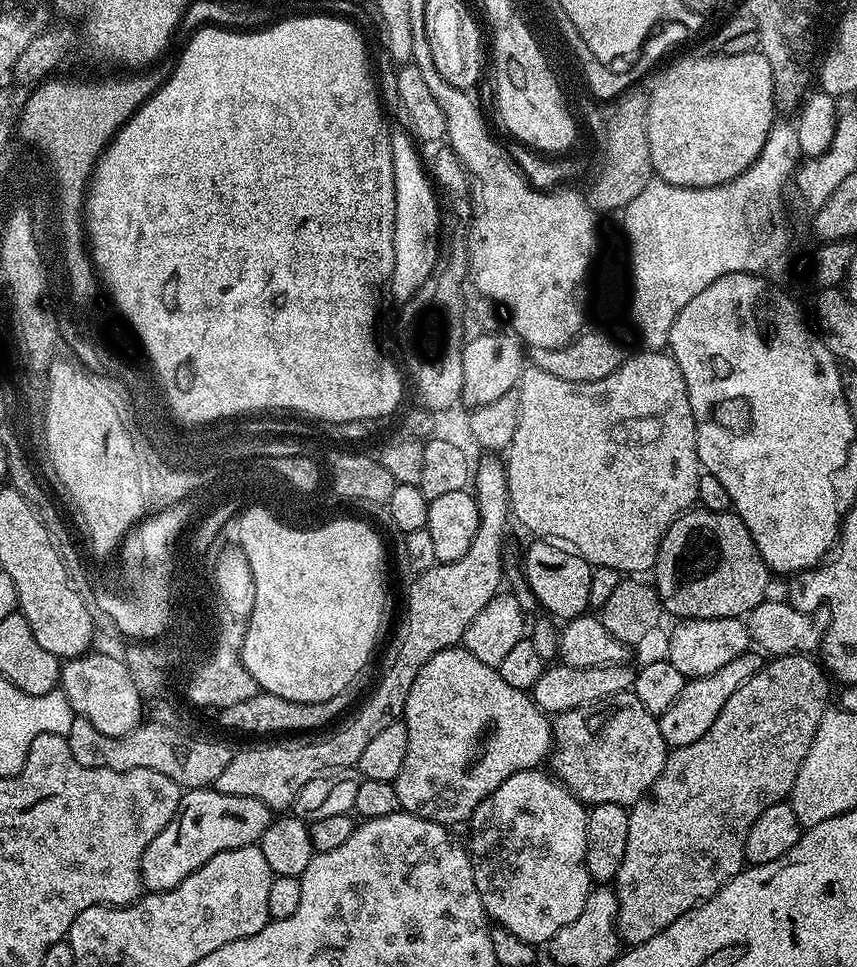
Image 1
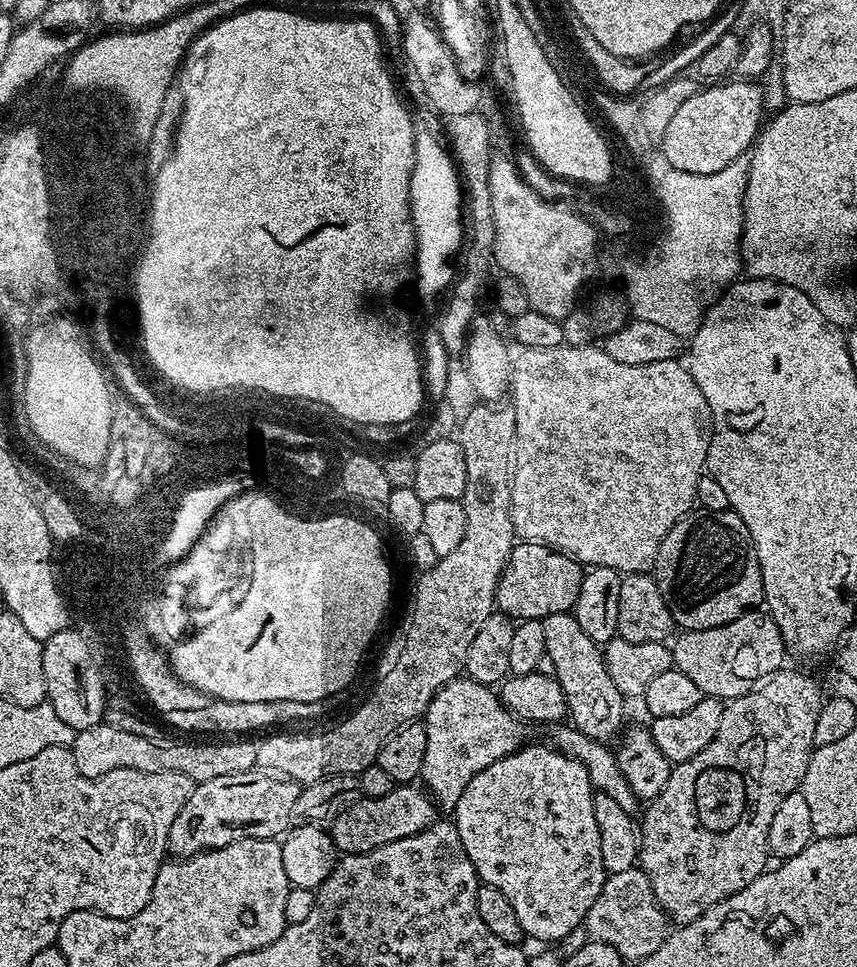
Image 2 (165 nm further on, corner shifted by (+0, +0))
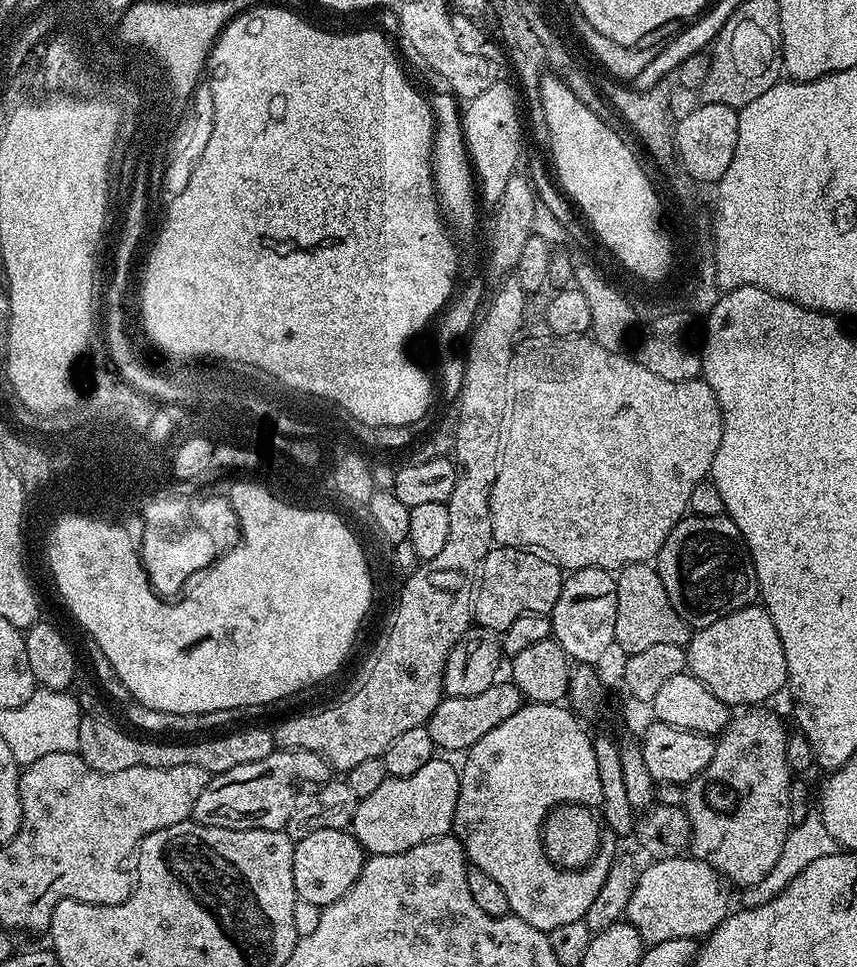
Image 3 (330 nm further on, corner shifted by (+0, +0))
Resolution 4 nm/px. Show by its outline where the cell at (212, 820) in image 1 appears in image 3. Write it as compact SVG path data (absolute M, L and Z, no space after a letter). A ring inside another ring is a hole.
M297 748L273 750L262 762L246 762L246 766L215 773L202 794L198 794L198 802L192 804L191 819L215 828L261 828L279 832L287 829L297 804L301 803L300 791L321 788L333 776L333 769L323 756Z

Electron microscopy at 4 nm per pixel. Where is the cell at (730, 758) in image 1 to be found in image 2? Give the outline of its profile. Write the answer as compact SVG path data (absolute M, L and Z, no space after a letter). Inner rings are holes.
M791 666L781 668L773 676L751 688L746 694L735 696L733 700L725 703L722 726L718 726L718 734L714 734L714 742L710 742L710 746L706 746L706 750L694 754L694 758L675 765L670 778L666 778L666 786L662 786L659 794L643 809L644 821L641 819L638 824L640 833L638 866L648 875L648 881L654 890L654 898L659 902L660 909L668 915L668 919L673 925L688 924L694 918L706 914L706 910L710 910L710 906L730 898L730 894L738 894L738 890L750 886L750 882L754 882L754 878L758 878L769 867L770 821L774 819L774 814L778 811L782 798L786 794L797 791L804 780L806 766L812 757L813 748L816 747L814 725L818 722L818 714L822 710L825 699L825 693L820 693L820 684L814 677L807 676L806 673L799 672L798 669L791 668Z

